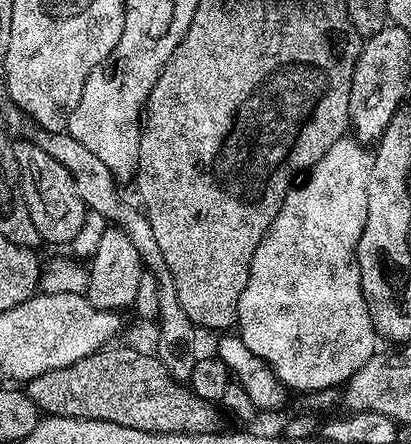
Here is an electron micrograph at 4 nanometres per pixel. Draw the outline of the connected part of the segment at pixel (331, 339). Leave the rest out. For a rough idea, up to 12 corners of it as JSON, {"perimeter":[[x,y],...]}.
{"perimeter":[[348,135],[254,251],[238,336],[289,390],[377,352],[356,264],[373,150]]}

